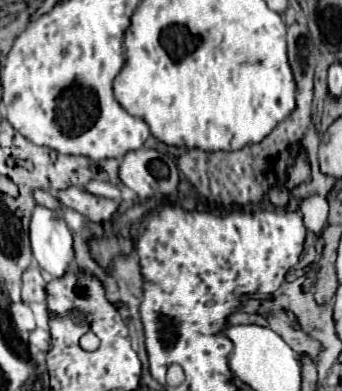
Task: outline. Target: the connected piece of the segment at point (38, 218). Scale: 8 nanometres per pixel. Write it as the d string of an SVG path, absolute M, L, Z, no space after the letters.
M36 204L30 220L30 244L38 264L52 276L60 278L74 258L72 232L56 210Z

